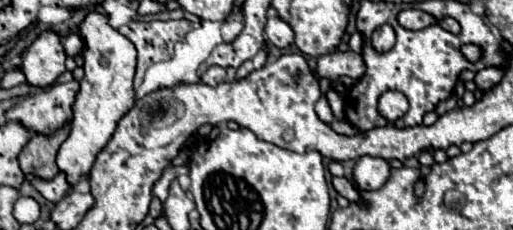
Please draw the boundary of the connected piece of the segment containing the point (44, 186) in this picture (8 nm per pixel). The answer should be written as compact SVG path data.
M59 172L55 178L51 178L51 180L43 180L43 178L39 178L39 176L33 176L33 174L27 174L25 176L25 180L37 190L37 192L41 192L41 196L43 198L47 198L49 202L59 202L59 200L63 200L73 188L71 188L71 184L67 182L67 176L63 174L63 172Z

